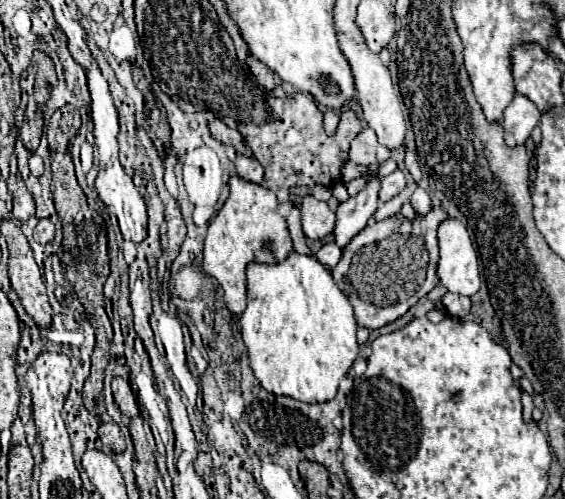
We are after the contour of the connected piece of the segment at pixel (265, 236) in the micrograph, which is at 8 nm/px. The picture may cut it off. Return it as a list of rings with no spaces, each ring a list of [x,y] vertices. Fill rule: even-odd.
[[[237,173],[229,179],[229,197],[209,223],[209,231],[205,237],[203,249],[203,271],[213,275],[225,293],[225,303],[231,313],[241,315],[245,309],[247,295],[247,279],[245,265],[249,261],[259,263],[277,263],[291,253],[293,245],[289,239],[287,223],[277,215],[277,197],[271,189],[247,181]]]

